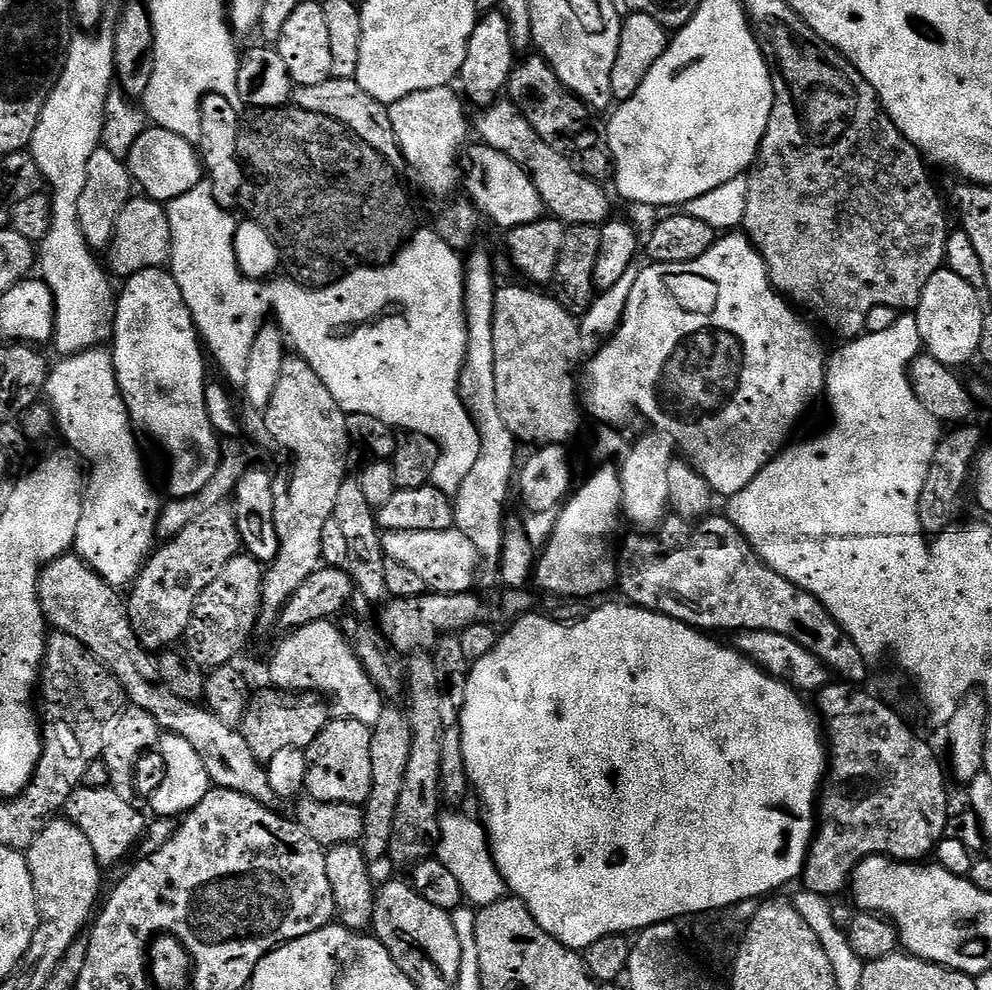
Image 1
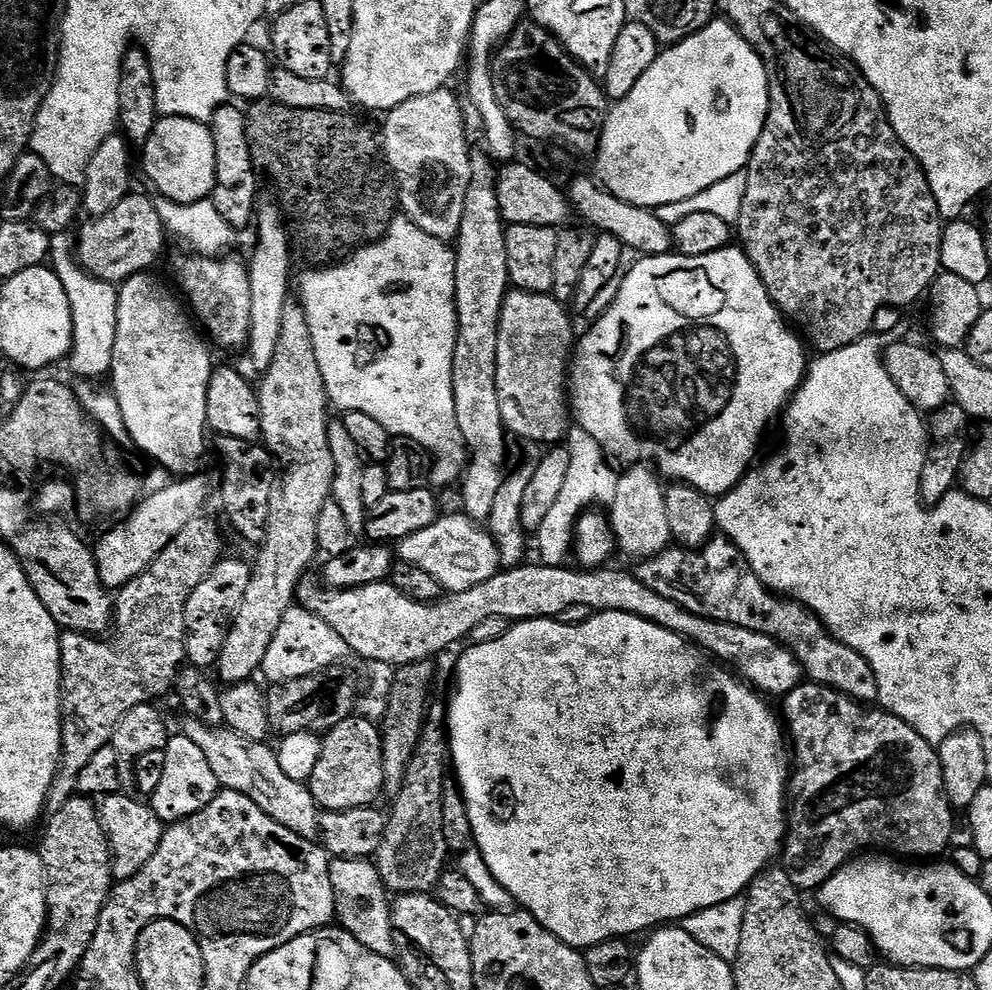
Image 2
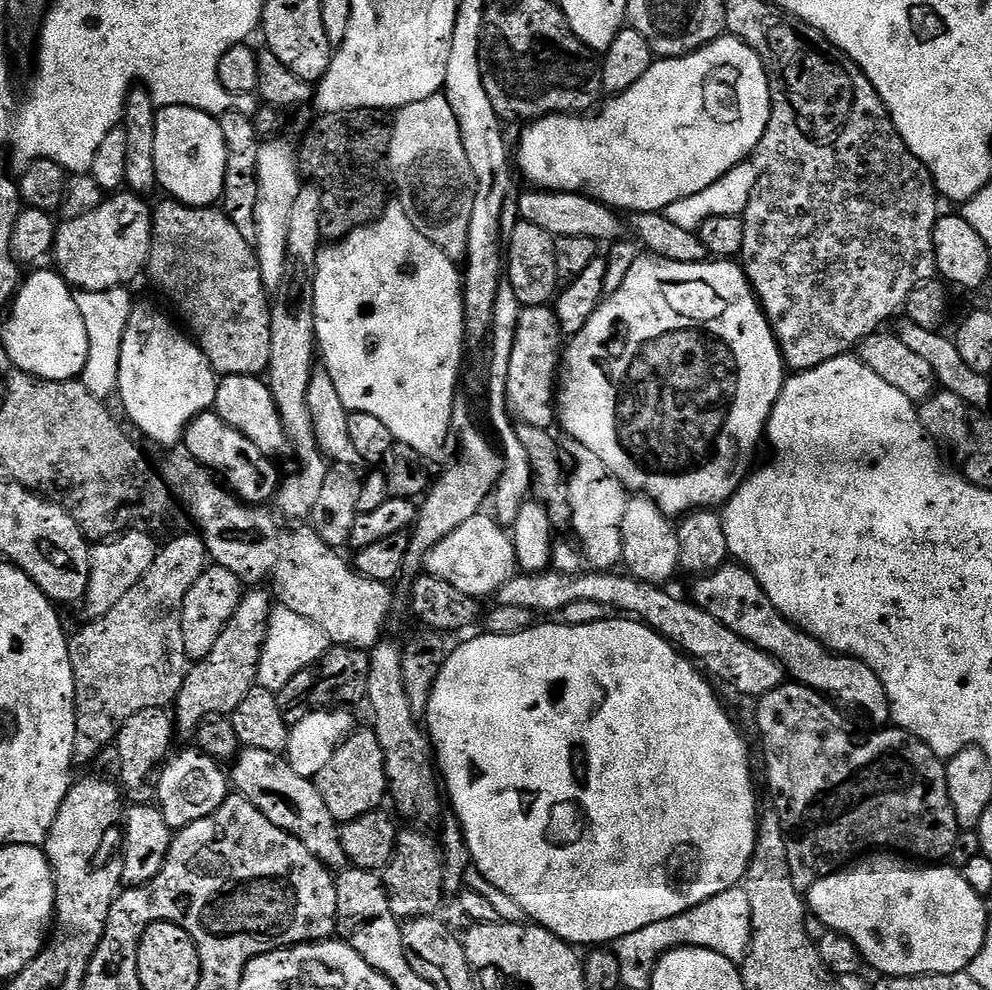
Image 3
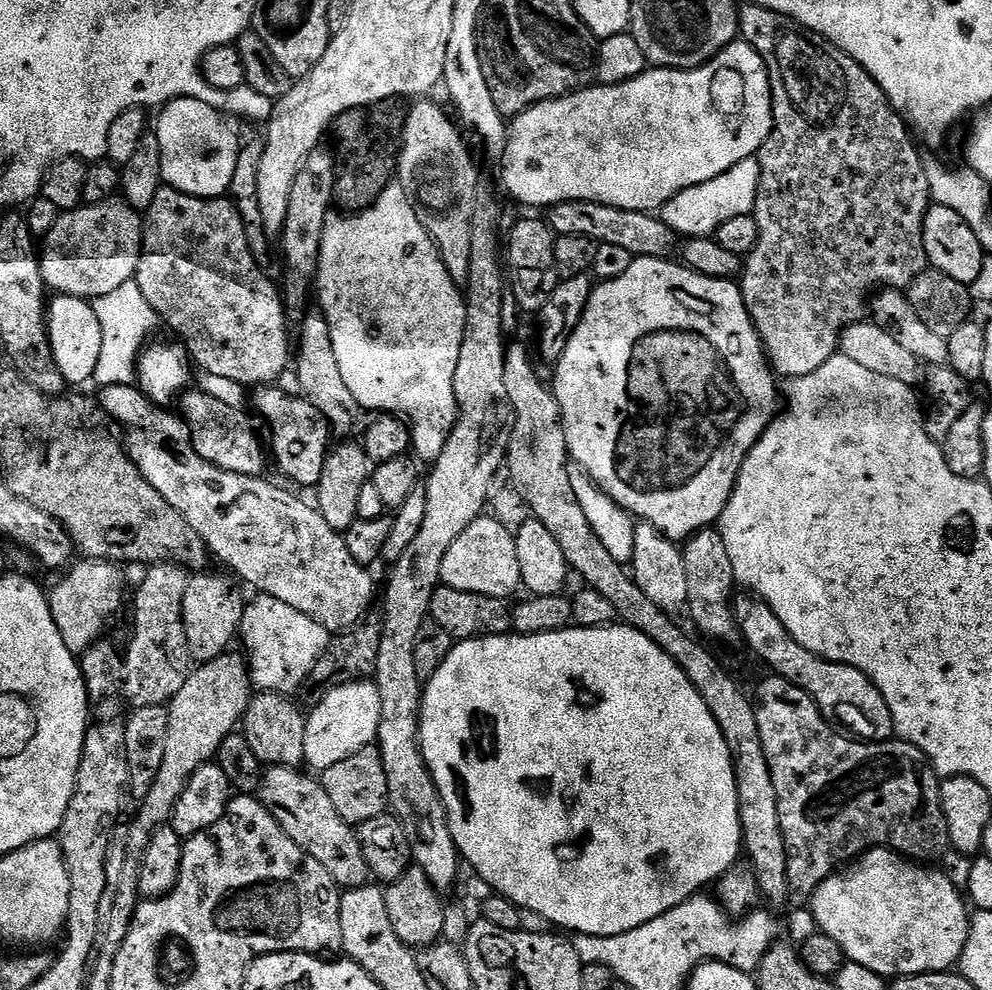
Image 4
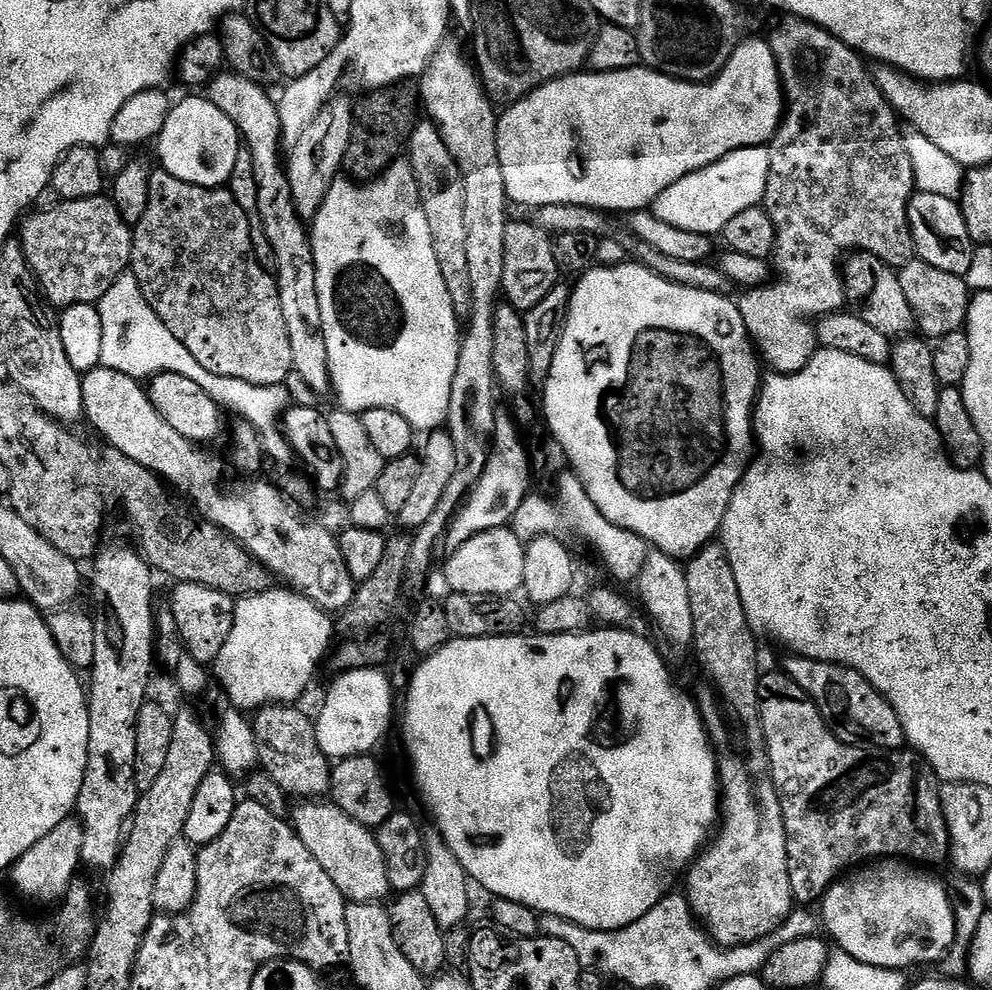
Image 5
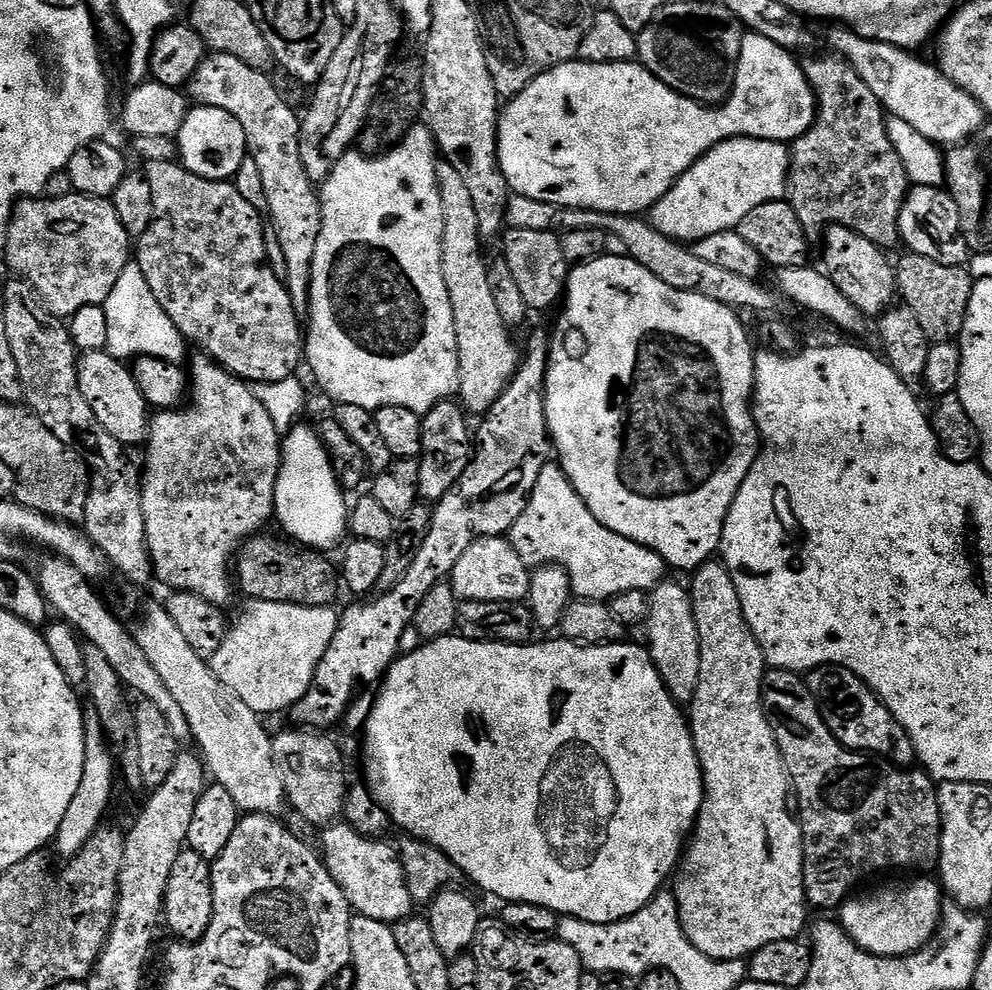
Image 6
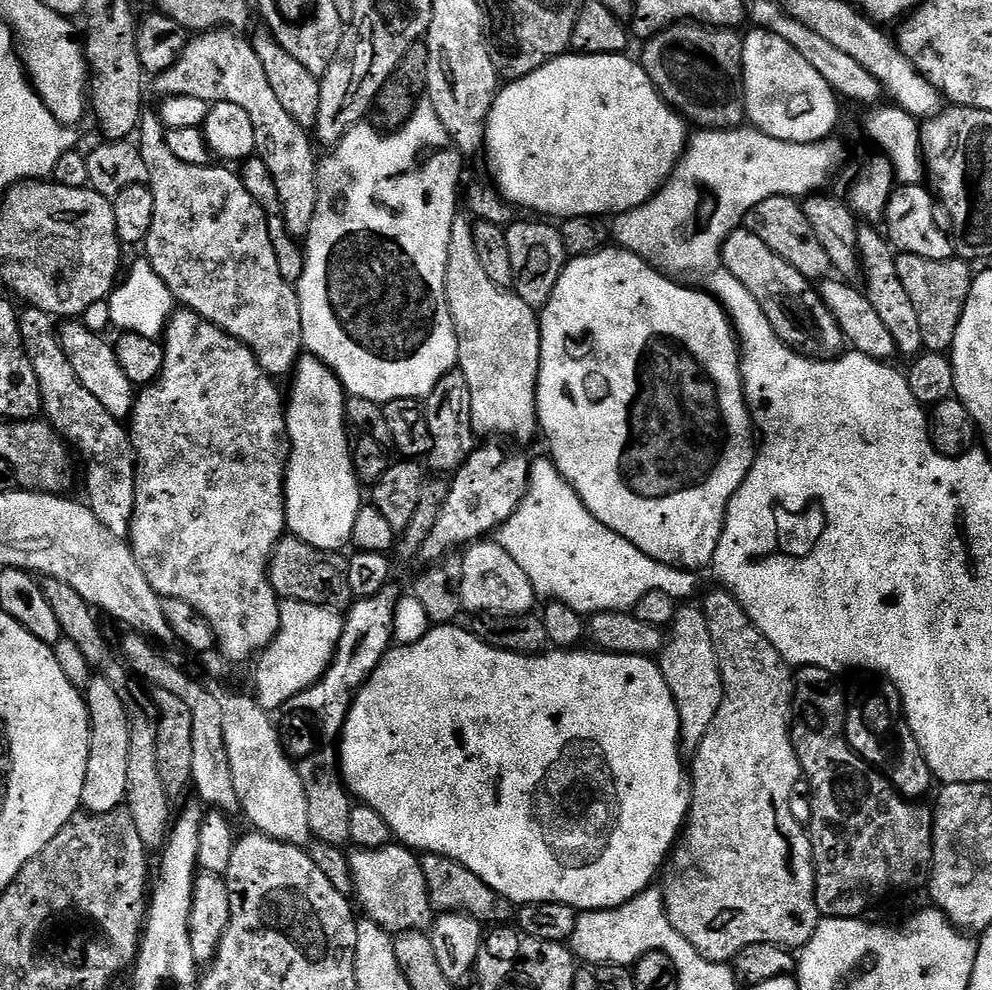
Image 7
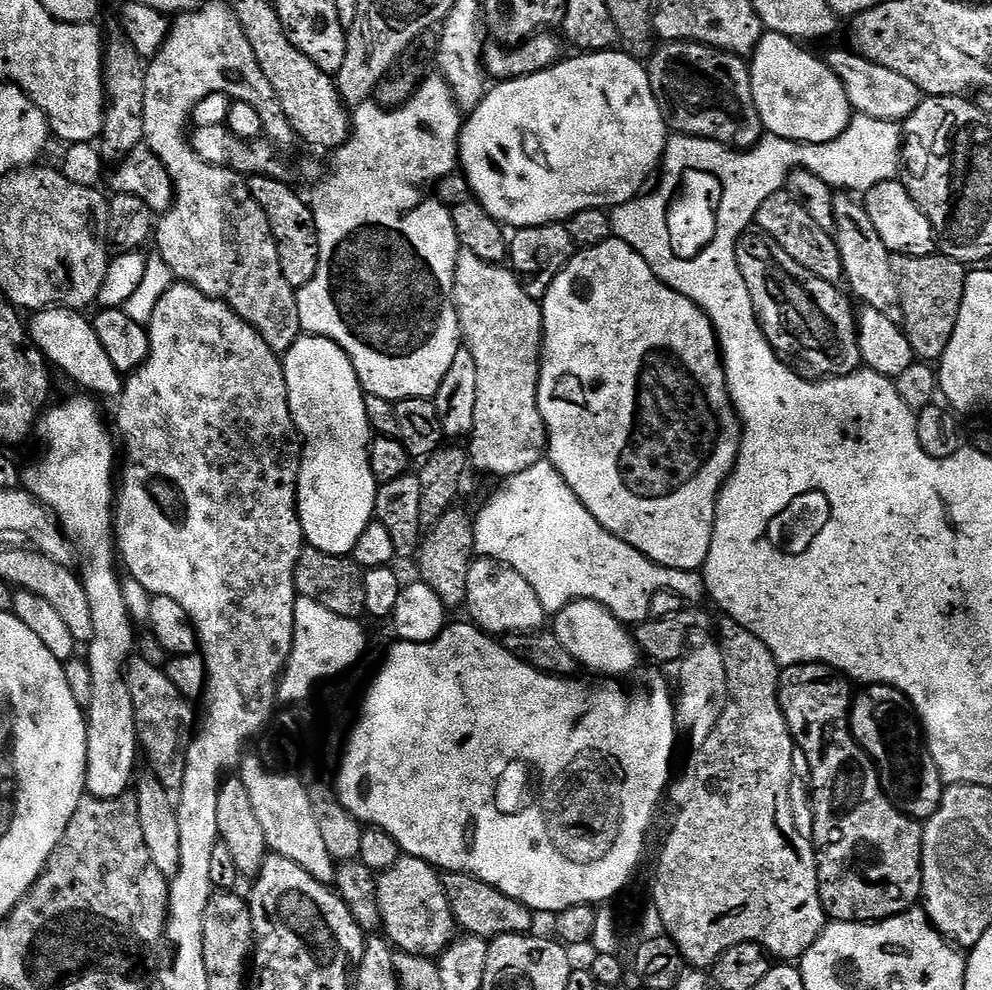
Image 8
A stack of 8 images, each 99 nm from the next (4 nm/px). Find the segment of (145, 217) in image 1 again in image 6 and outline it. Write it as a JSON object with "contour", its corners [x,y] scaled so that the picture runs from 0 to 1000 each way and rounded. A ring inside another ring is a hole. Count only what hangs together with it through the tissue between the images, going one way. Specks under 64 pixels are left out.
{"contour":[[[74,196],[63,200],[25,200],[16,207],[12,222],[8,225],[8,244],[2,255],[8,258],[8,267],[17,280],[32,286],[40,302],[54,318],[72,321],[87,310],[95,310],[111,301],[119,277],[127,273],[131,265],[131,239],[115,212],[112,201],[104,198]]]}

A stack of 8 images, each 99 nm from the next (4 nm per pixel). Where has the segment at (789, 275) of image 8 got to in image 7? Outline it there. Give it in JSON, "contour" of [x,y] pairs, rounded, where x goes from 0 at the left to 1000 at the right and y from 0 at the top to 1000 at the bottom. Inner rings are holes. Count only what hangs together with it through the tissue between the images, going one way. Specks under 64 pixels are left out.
{"contour":[[[747,228],[737,234],[726,254],[728,269],[764,301],[764,309],[768,309],[768,317],[776,321],[776,329],[788,341],[790,347],[796,348],[802,356],[816,360],[818,364],[842,364],[852,355],[851,334],[845,329],[841,317],[827,300],[824,288],[813,282],[796,265],[784,261],[764,236],[755,234]]]}

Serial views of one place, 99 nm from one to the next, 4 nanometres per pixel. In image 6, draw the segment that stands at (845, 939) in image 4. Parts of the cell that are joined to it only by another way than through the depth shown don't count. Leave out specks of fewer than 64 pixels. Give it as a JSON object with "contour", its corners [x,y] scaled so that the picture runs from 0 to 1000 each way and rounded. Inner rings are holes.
{"contour":[[[919,887],[916,893],[907,893],[904,897],[887,897],[884,901],[875,901],[872,905],[860,904],[851,910],[845,918],[845,932],[851,941],[869,960],[882,966],[916,966],[926,958],[932,958],[942,948],[948,936],[950,916],[950,897],[943,888]]]}

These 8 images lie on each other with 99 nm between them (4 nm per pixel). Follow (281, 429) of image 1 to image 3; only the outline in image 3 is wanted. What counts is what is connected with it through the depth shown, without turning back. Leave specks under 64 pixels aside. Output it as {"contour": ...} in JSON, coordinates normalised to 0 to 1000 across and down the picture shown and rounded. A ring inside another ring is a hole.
{"contour":[[[303,189],[300,201],[296,203],[296,212],[292,215],[292,237],[288,240],[288,273],[284,276],[284,289],[277,291],[276,302],[273,304],[272,366],[268,383],[276,398],[276,406],[282,411],[286,431],[294,442],[296,461],[302,464],[302,470],[291,481],[289,478],[285,482],[276,502],[281,520],[287,526],[298,525],[290,527],[306,527],[314,522],[321,507],[321,498],[325,496],[333,476],[332,466],[323,456],[317,440],[317,426],[313,422],[313,410],[308,408],[308,396],[313,394],[313,382],[321,364],[317,285],[321,257],[325,249],[324,224],[325,202],[322,190]],[[255,593],[243,601],[240,616],[236,616],[236,624],[228,628],[228,636],[224,636],[220,648],[216,648],[216,657],[212,657],[208,665],[197,668],[190,676],[188,689],[183,689],[183,697],[175,712],[175,727],[182,740],[197,740],[207,727],[215,723],[230,723],[241,713],[244,705],[259,694],[262,666],[275,613],[276,603],[265,593]]]}

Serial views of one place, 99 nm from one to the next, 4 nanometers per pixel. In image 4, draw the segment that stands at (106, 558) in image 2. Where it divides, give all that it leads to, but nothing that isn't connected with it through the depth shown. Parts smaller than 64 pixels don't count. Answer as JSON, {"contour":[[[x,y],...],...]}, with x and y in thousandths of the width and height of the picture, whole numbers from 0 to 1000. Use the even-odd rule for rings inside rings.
{"contour":[[[78,565],[64,579],[65,582],[56,591],[52,598],[47,599],[50,620],[54,624],[54,632],[58,632],[58,640],[63,640],[63,649],[71,661],[78,665],[84,663],[87,657],[91,657],[102,645],[105,633],[109,630],[109,625],[116,620],[121,612],[121,605],[125,602],[125,578],[126,575],[120,569],[110,568],[108,566],[86,566]]]}

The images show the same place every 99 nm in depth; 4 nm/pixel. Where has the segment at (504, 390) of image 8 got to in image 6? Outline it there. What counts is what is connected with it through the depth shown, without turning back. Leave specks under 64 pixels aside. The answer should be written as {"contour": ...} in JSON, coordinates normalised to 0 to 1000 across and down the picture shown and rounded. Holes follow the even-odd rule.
{"contour":[[[450,164],[441,169],[440,175],[448,213],[446,277],[450,293],[454,297],[454,309],[458,313],[460,348],[464,355],[462,400],[473,417],[490,418],[519,379],[526,356],[522,349],[520,353],[520,347],[516,344],[517,332],[512,330],[506,317],[502,317],[502,309],[498,306],[498,297],[492,284],[492,267],[484,260],[486,243],[474,191],[470,184],[466,184],[462,172]]]}

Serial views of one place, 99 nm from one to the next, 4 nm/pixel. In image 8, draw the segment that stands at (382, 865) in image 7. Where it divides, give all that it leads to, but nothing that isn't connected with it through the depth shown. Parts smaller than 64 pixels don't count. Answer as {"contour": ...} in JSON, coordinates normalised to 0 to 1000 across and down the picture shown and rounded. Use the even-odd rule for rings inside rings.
{"contour":[[[404,864],[393,879],[382,882],[379,894],[386,944],[402,961],[440,968],[461,948],[460,924],[452,910],[445,882],[434,873],[425,867]]]}

